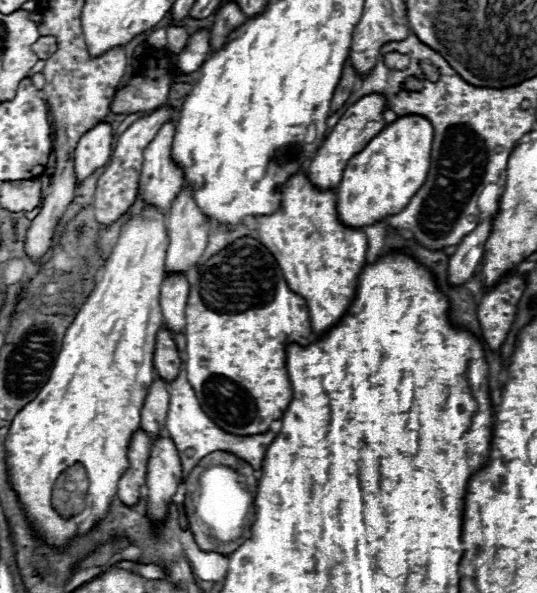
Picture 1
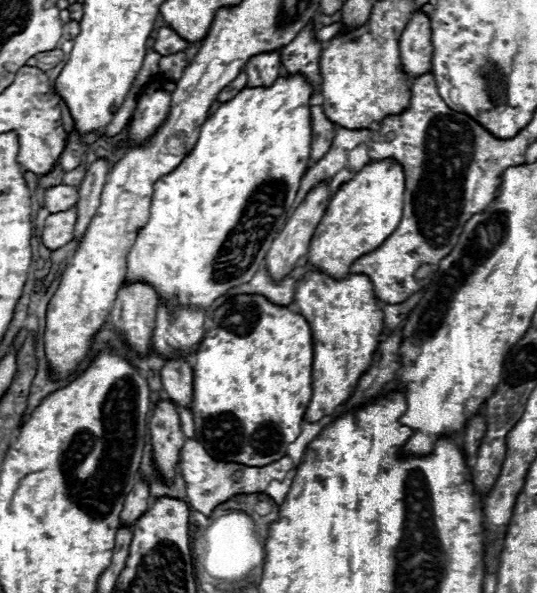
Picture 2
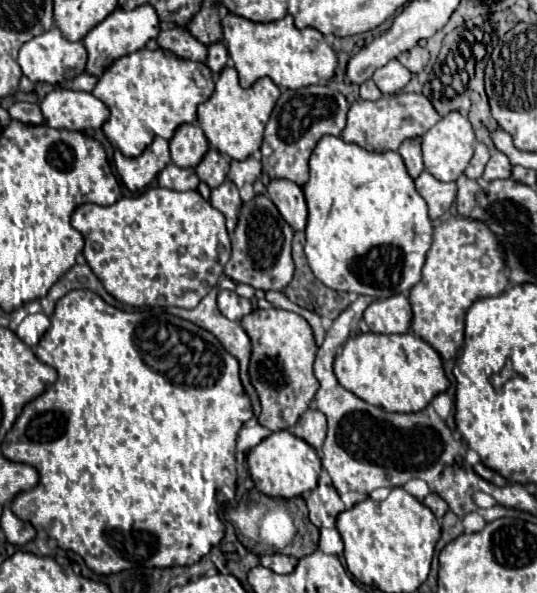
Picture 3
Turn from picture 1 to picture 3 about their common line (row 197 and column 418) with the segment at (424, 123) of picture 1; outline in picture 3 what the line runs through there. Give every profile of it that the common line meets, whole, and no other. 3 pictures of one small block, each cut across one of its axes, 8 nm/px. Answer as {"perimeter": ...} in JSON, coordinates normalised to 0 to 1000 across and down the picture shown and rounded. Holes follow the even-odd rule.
{"perimeter":[[[667,563],[655,567],[633,590],[622,627],[629,644],[682,675],[693,685],[708,685],[719,695],[786,695],[808,668],[831,661],[838,644],[827,631],[819,597],[797,577],[775,563]]]}

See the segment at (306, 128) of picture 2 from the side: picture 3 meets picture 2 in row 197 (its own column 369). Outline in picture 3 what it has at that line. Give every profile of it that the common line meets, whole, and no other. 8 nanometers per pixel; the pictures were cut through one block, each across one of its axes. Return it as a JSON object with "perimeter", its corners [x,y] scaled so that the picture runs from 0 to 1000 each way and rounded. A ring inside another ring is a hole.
{"perimeter":[[[603,229],[592,246],[585,250],[581,263],[577,263],[577,304],[562,314],[566,331],[570,331],[570,344],[574,344],[574,381],[570,381],[570,435],[574,445],[585,459],[585,465],[603,476],[611,486],[618,489],[637,489],[637,492],[663,492],[663,496],[685,496],[700,506],[708,503],[726,503],[730,496],[752,496],[760,499],[767,482],[782,472],[782,455],[793,442],[793,425],[801,422],[804,411],[804,374],[797,368],[797,351],[790,334],[775,324],[771,304],[764,300],[752,270],[745,266],[741,256],[715,256],[715,260],[700,260],[700,256],[685,256],[663,243],[644,243],[637,233],[626,229]]]}

